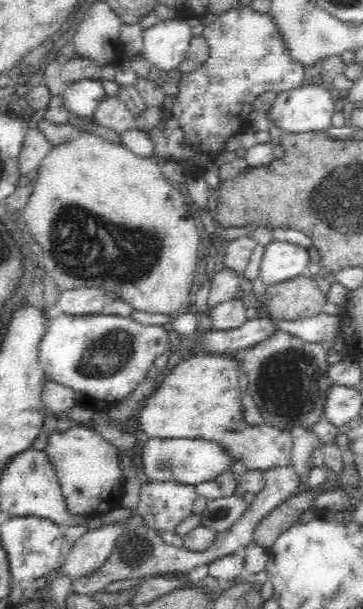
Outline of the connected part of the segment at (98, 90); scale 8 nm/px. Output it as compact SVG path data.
M80 79L69 83L62 100L72 118L81 121L91 118L105 97L101 79Z

